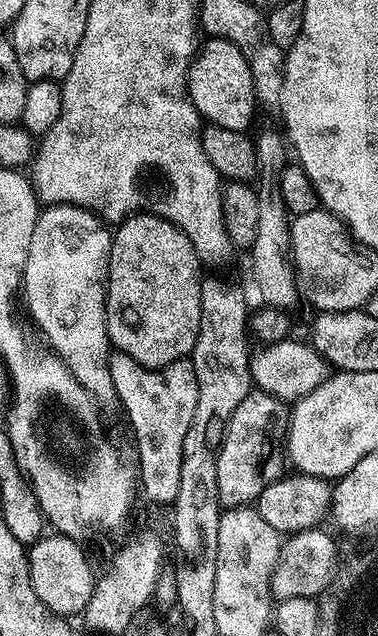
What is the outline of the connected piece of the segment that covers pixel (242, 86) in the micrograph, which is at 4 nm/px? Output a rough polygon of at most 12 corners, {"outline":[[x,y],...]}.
{"outline":[[207,38],[187,72],[206,123],[247,132],[257,109],[245,54]]}

